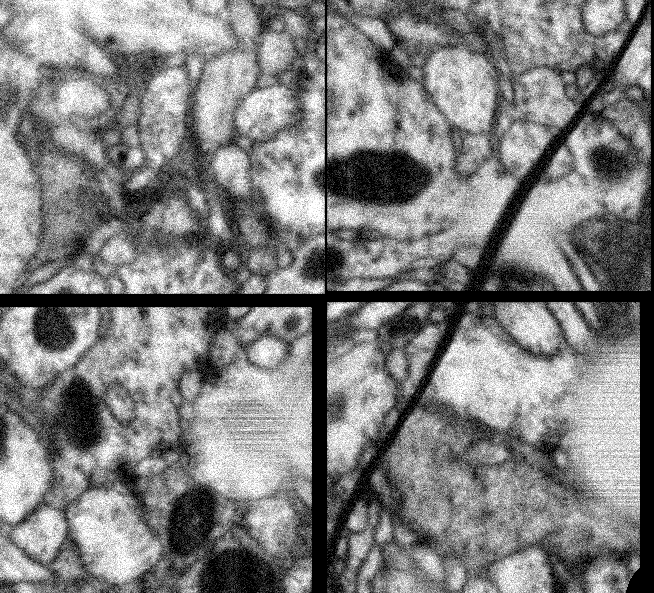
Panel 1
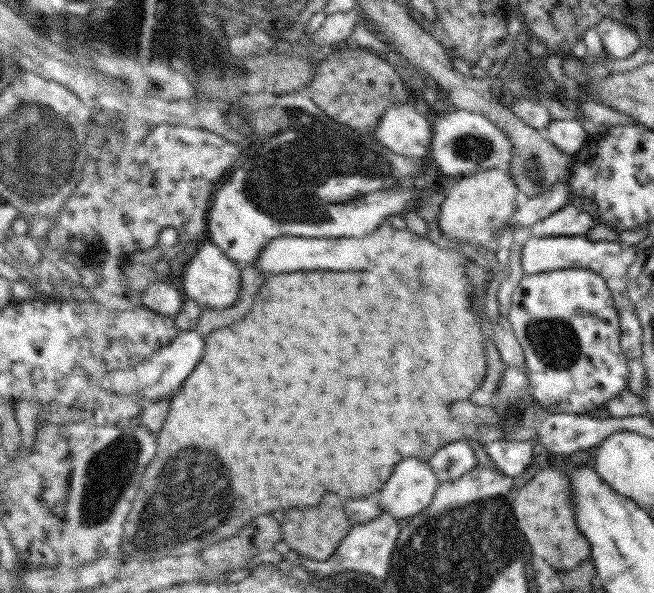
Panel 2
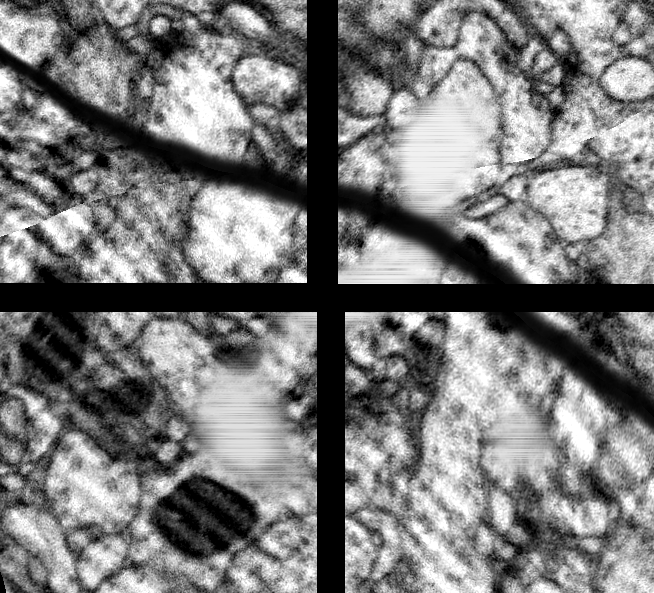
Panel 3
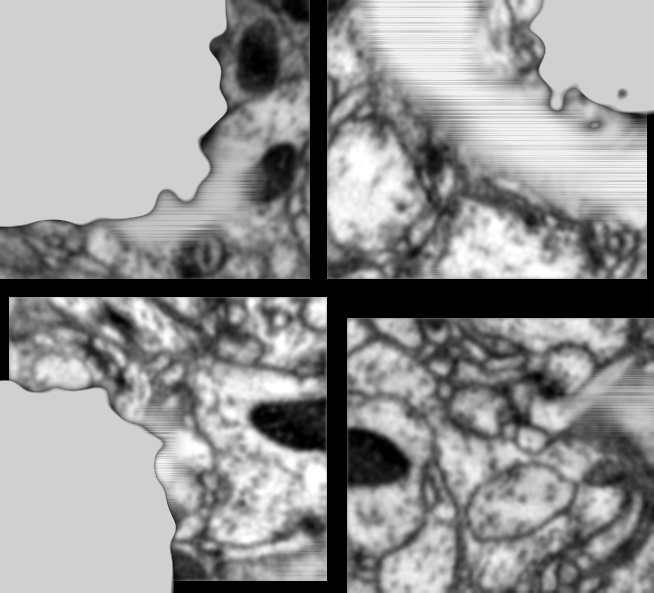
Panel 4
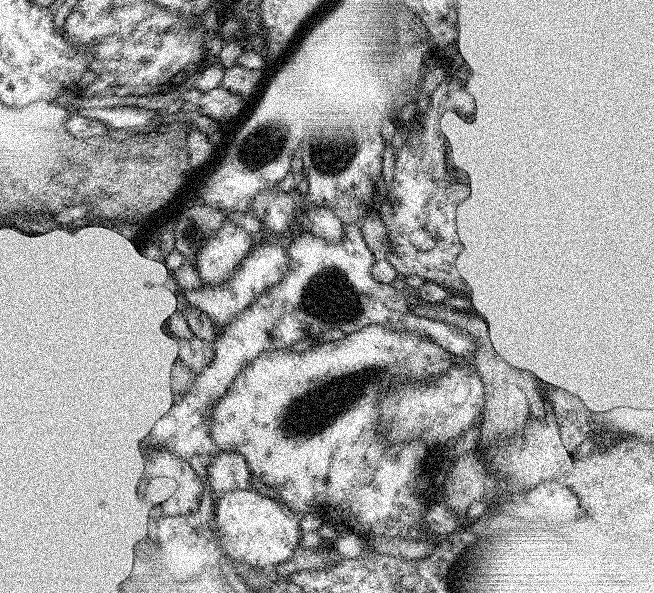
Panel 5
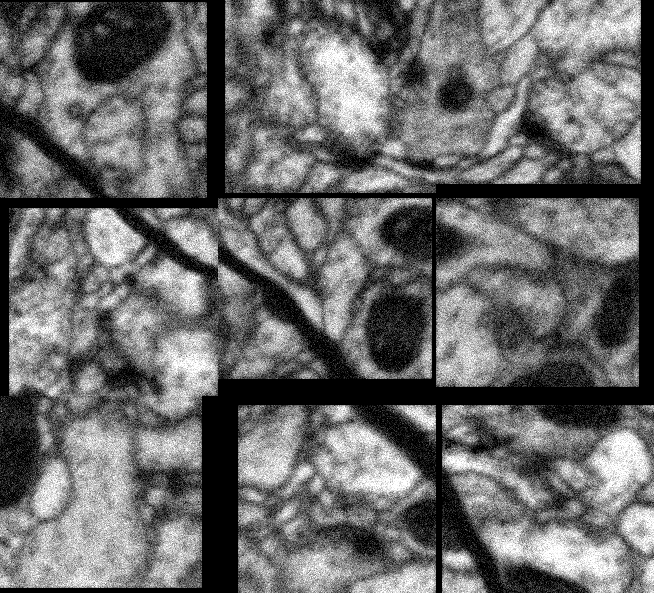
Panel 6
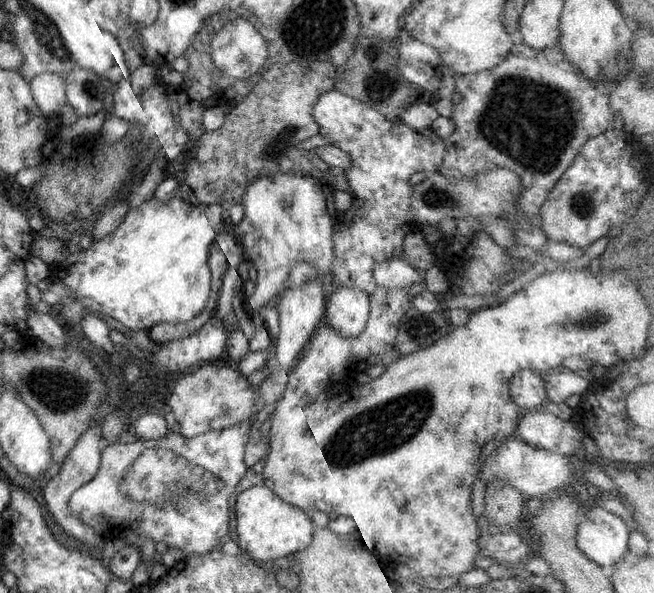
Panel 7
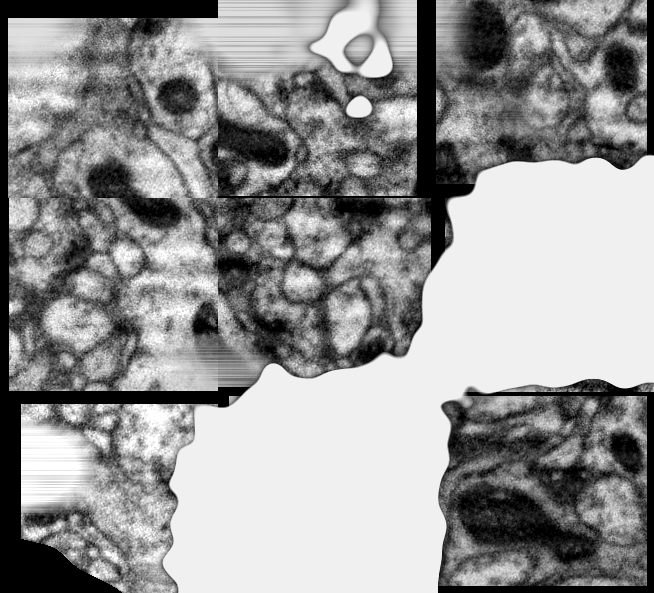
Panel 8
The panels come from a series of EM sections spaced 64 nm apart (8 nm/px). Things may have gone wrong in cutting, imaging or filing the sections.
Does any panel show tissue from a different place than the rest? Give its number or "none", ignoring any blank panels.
2

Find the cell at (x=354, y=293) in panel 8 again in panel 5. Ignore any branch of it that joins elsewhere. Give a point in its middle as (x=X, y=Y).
(x=214, y=258)

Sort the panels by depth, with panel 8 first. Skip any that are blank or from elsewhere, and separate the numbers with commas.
8, 7, 3, 4, 1, 5, 6

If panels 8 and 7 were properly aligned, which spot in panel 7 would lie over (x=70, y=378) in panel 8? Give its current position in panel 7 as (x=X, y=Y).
(x=527, y=524)

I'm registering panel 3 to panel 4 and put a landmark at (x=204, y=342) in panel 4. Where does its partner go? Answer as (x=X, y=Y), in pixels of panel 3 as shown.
(x=435, y=403)

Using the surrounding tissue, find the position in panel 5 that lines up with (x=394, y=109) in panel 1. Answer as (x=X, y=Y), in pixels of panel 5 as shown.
(x=322, y=479)

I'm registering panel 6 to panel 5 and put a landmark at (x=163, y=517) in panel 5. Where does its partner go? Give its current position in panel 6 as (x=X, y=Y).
(x=82, y=148)

